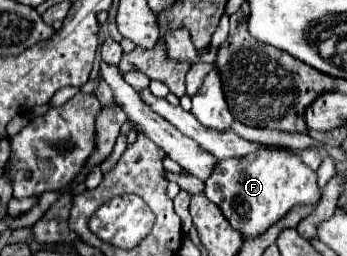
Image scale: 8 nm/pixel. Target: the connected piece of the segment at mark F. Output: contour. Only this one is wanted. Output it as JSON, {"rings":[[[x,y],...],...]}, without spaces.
{"rings":[[[263,146],[257,154],[249,154],[249,158],[219,160],[213,178],[205,182],[205,194],[223,210],[229,224],[239,230],[243,238],[263,234],[285,216],[291,206],[315,204],[321,196],[315,170],[309,170],[309,166],[305,166],[293,150],[285,150],[285,146]]]}

